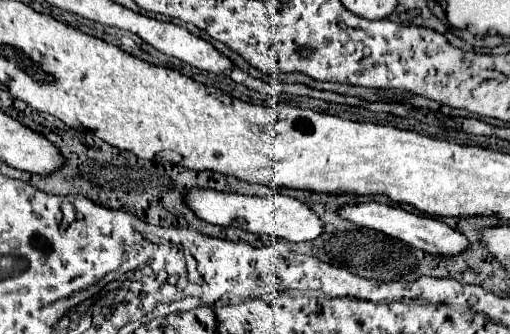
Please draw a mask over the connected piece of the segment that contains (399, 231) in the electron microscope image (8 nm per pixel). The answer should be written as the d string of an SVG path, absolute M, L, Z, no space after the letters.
M354 203L354 205L344 205L340 209L340 215L356 225L382 231L390 237L402 239L404 243L408 243L416 249L422 249L426 253L434 253L434 255L458 255L470 247L470 241L460 231L448 227L446 223L442 223L438 219L404 211L402 207L390 207L390 205L380 205L380 203L358 203L358 205Z

